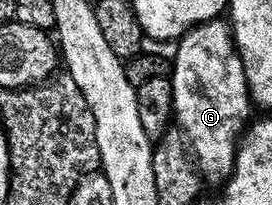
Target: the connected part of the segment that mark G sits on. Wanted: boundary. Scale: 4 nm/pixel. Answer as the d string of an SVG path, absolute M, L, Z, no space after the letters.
M212 17L209 21L191 27L176 42L177 50L171 53L171 80L173 82L173 116L176 128L185 134L197 172L206 182L224 183L233 173L238 144L250 124L251 98L243 59L233 42L233 30L228 20Z

